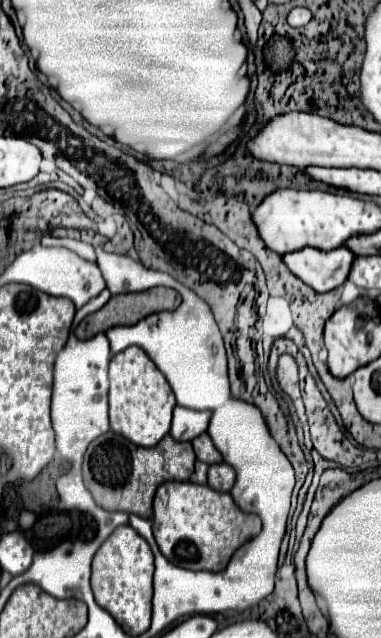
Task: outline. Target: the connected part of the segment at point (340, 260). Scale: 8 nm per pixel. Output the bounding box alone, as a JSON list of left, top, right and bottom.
[282,245,354,293]

